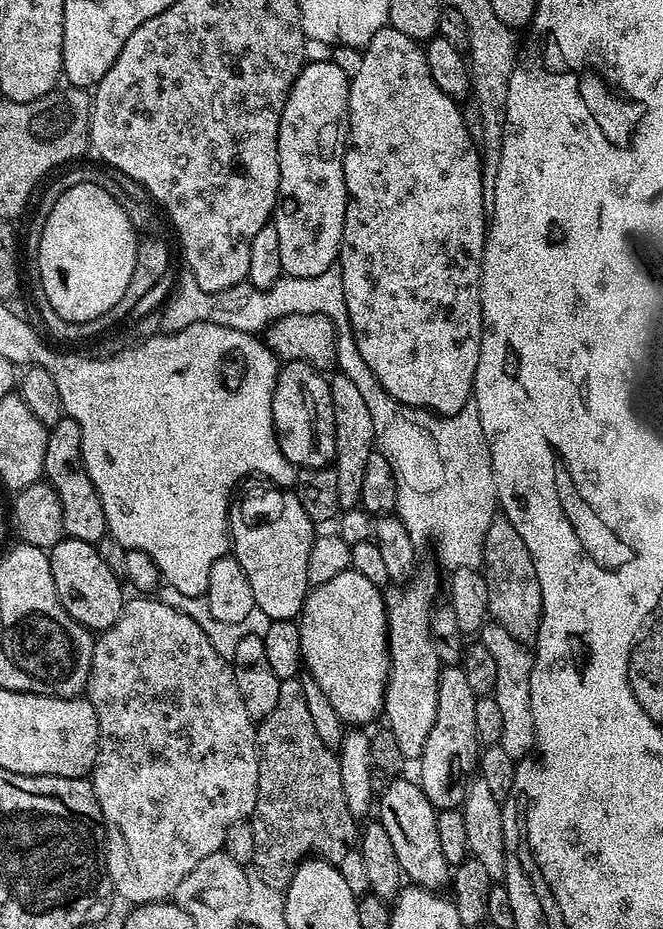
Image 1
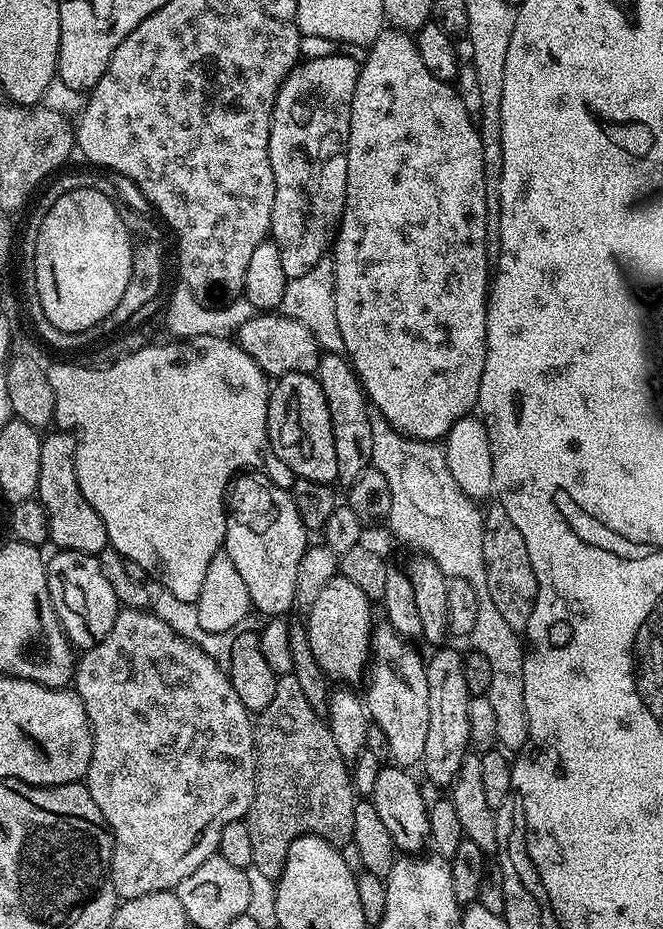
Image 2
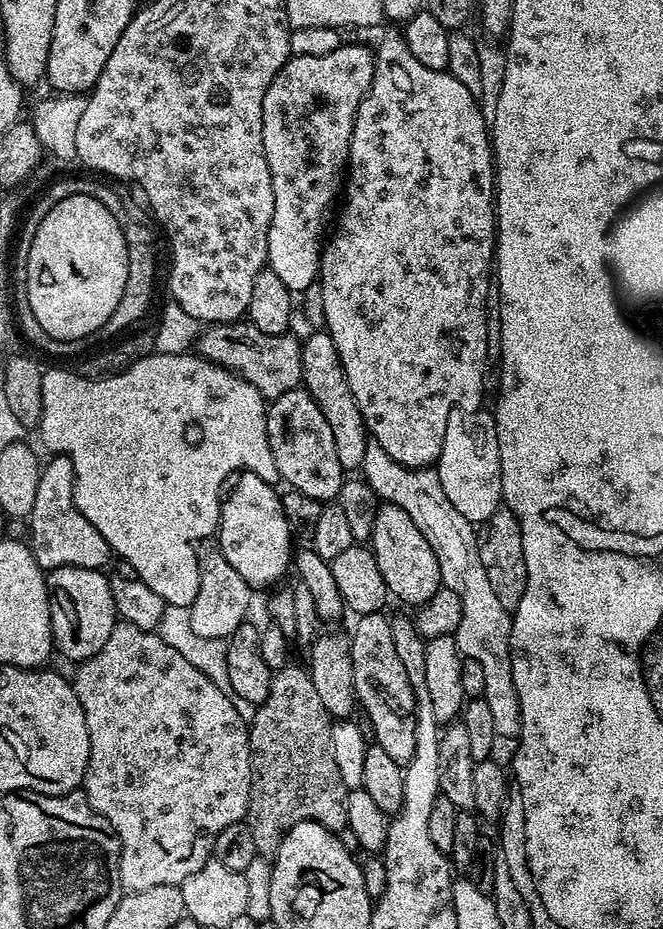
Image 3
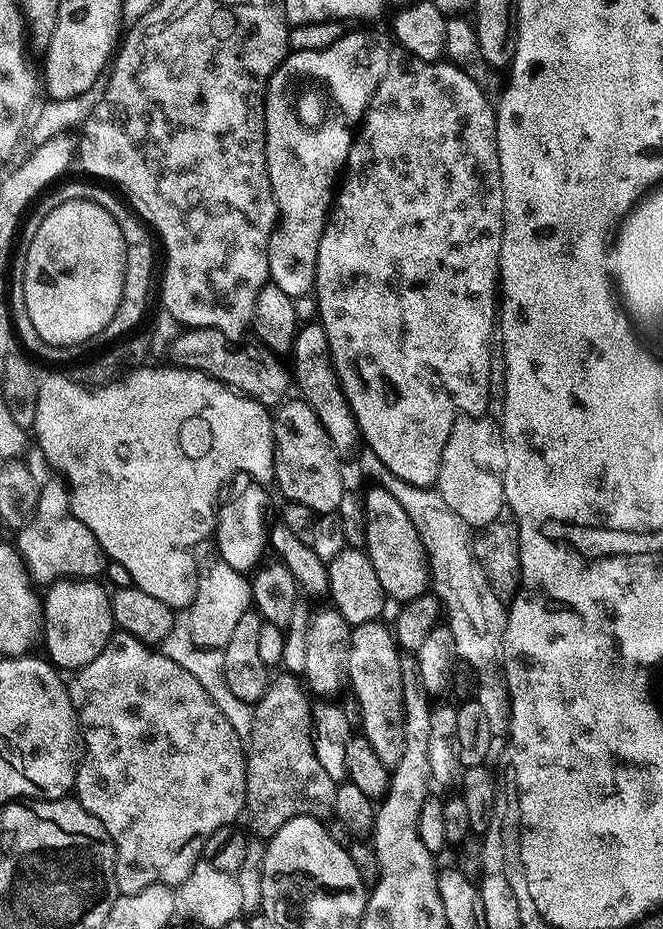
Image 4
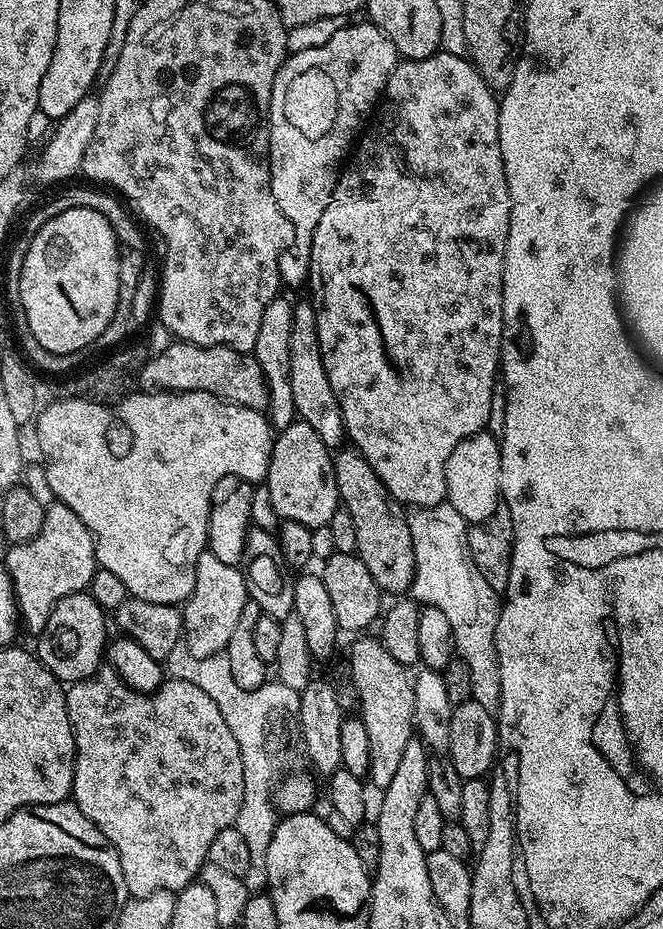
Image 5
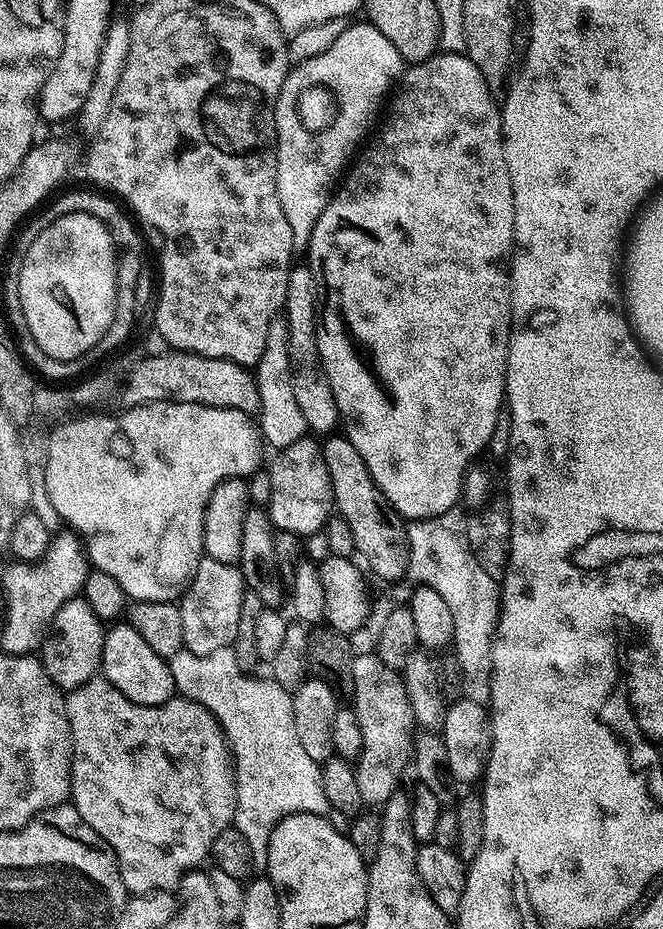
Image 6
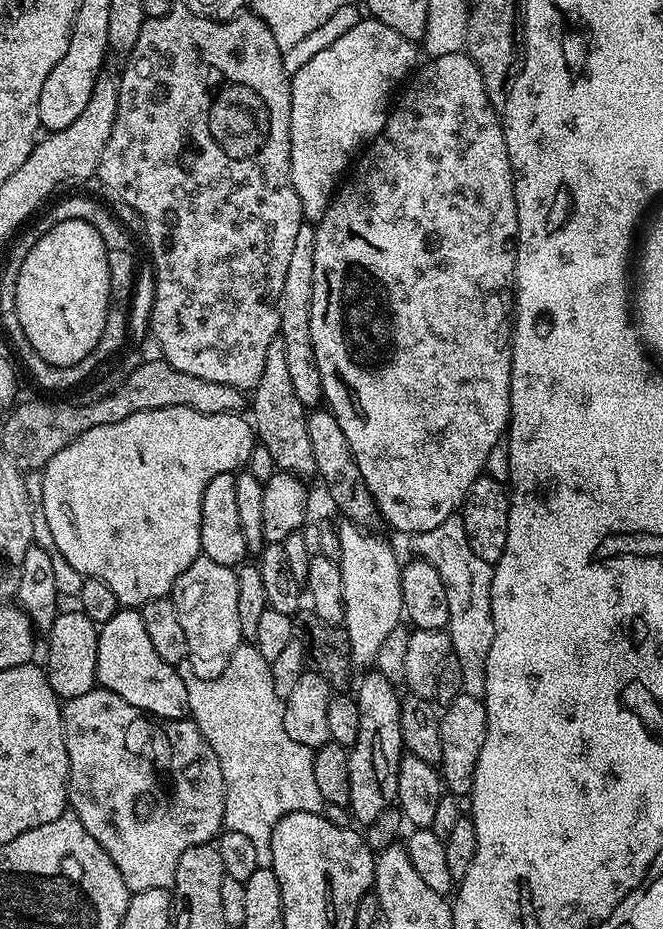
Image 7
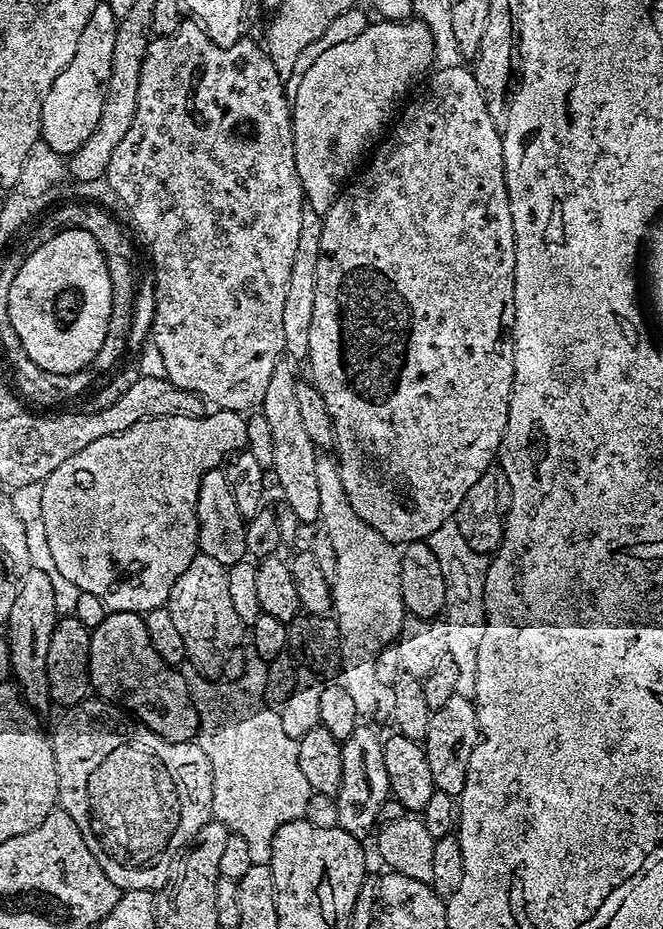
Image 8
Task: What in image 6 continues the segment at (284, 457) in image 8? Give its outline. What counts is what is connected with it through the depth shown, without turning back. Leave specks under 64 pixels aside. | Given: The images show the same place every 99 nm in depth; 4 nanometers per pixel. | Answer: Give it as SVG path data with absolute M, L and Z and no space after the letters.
M283 315L273 318L266 334L266 350L262 358L254 365L254 375L258 386L260 411L258 413L258 431L265 445L273 444L279 450L305 439L309 431L306 418L302 418L302 409L294 399L294 385L290 382L290 350L288 349L288 321Z

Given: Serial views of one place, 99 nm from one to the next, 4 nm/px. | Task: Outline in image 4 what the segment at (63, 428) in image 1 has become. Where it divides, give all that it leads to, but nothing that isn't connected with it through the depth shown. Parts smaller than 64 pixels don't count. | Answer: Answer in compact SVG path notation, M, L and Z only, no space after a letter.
M45 479L41 483L34 518L30 518L28 525L15 533L14 539L14 547L29 577L42 586L73 578L96 578L106 568L106 557L98 538L94 538L92 531L73 514L72 497L63 479L55 479Z

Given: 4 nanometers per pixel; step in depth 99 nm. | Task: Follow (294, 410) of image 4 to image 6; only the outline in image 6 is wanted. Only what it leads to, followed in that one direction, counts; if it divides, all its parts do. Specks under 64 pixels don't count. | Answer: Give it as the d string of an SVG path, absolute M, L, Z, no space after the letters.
M305 438L279 449L275 453L272 465L267 469L272 493L266 511L272 519L272 527L301 538L312 536L315 532L316 535L323 533L324 523L334 512L330 474L326 470L324 449L321 441L316 440Z

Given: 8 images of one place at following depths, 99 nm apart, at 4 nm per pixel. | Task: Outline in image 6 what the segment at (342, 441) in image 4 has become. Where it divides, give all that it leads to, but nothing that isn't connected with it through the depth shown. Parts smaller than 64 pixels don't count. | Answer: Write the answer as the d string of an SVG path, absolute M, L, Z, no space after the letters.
M293 263L288 275L286 298L282 315L288 321L288 349L290 350L290 382L294 385L294 399L302 409L302 418L306 418L309 429L313 433L328 434L332 428L341 423L338 402L334 402L334 390L330 390L330 382L324 373L324 367L316 345L316 283L314 274L307 263Z

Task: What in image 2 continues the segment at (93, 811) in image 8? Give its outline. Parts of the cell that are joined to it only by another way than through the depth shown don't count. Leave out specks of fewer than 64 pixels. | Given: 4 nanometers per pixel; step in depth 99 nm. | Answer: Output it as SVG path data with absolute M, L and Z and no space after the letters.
M121 607L114 618L114 626L110 626L110 630L105 636L100 637L100 641L94 647L87 649L77 659L76 670L74 673L74 691L79 696L82 706L88 715L88 724L92 728L92 757L90 758L90 766L86 777L86 787L90 798L94 798L94 802L98 806L98 810L102 810L102 814L106 818L108 828L112 832L114 841L114 851L112 854L112 874L110 877L110 888L113 893L121 901L133 900L134 898L142 898L146 894L154 894L155 892L167 892L175 890L182 882L182 878L186 878L190 874L194 874L194 870L198 870L198 866L202 866L202 862L206 862L206 858L217 855L220 847L220 839L222 838L222 830L225 826L230 826L230 822L235 820L244 820L248 815L250 806L254 802L254 790L256 789L256 746L254 743L254 720L250 715L246 706L242 706L242 698L238 698L234 686L230 682L227 671L221 665L216 663L214 658L210 658L210 654L206 654L194 642L190 642L186 638L182 638L182 634L178 634L174 630L170 630L170 626L156 616L155 612L145 610L143 608L125 608Z

